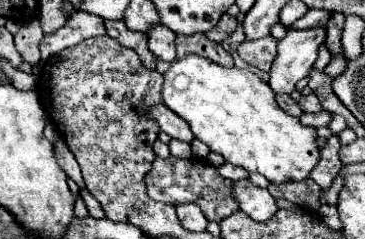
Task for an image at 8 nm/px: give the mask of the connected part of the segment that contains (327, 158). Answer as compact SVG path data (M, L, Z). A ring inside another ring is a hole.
M332 135L326 143L326 147L322 149L322 159L316 165L316 169L312 169L310 177L316 179L316 183L322 187L322 191L332 187L334 177L340 173L342 169L342 161L338 159L338 151L340 151L340 141L336 135Z

